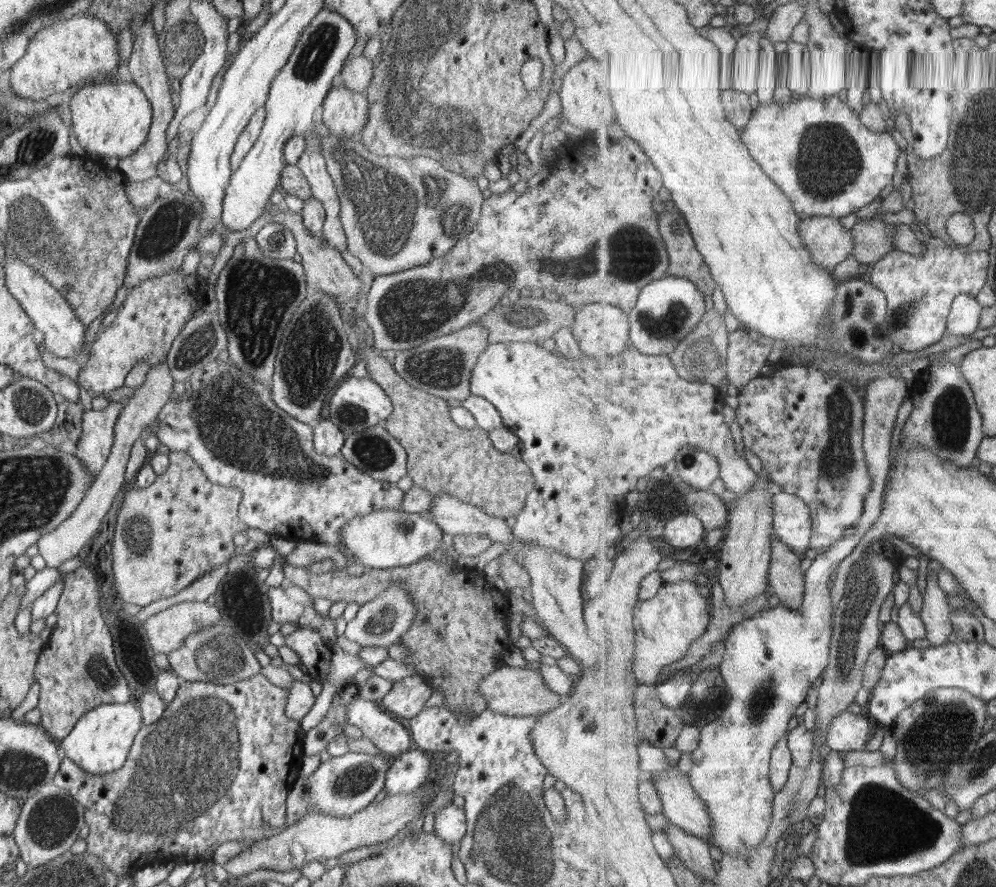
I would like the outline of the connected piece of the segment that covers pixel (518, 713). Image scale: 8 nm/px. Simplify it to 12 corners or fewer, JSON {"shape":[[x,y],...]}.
{"shape":[[504,665],[477,686],[494,716],[540,715],[563,702],[540,669]]}

